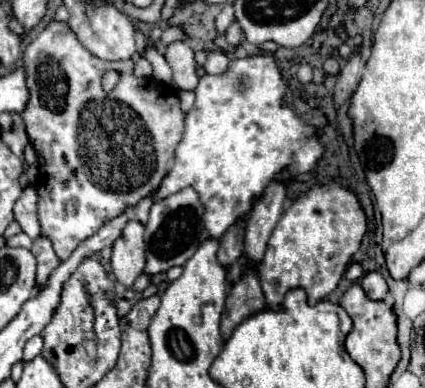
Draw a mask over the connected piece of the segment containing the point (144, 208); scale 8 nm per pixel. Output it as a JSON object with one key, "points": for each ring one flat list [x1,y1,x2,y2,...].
{"points":[[150,193,150,197,144,197,144,199,136,205,136,219,143,225,145,225,149,219,152,197,154,197,154,193]]}

